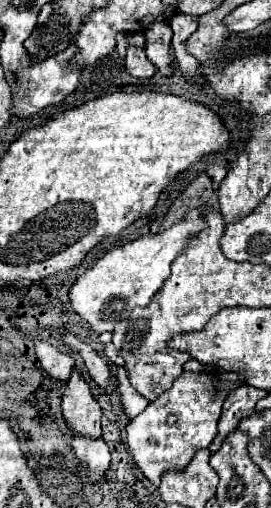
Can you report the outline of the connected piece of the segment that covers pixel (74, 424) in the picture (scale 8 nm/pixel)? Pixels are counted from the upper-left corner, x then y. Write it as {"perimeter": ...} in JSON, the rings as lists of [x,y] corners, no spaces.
{"perimeter":[[[73,371],[69,383],[65,385],[61,407],[63,419],[73,435],[89,439],[101,437],[101,407],[77,371]]]}

